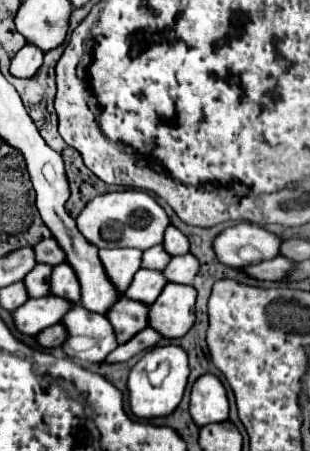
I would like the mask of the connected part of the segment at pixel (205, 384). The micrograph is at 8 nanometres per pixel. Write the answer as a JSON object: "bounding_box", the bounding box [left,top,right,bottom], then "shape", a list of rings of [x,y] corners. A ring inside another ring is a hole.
{"bounding_box":[190,374,228,428],"shape":[[[214,374],[200,376],[190,394],[190,416],[198,428],[228,420],[226,388]]]}

